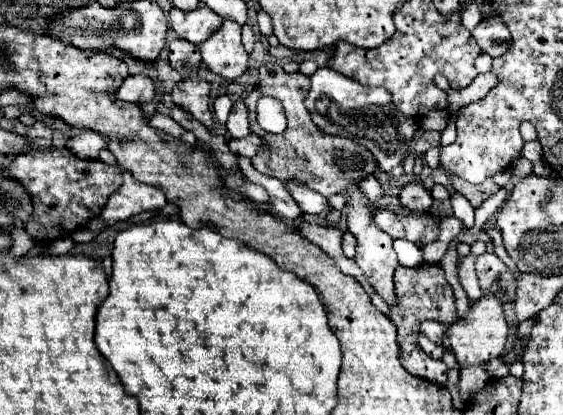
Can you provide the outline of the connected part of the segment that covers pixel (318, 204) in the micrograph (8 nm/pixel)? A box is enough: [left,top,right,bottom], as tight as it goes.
[286,182,328,214]

